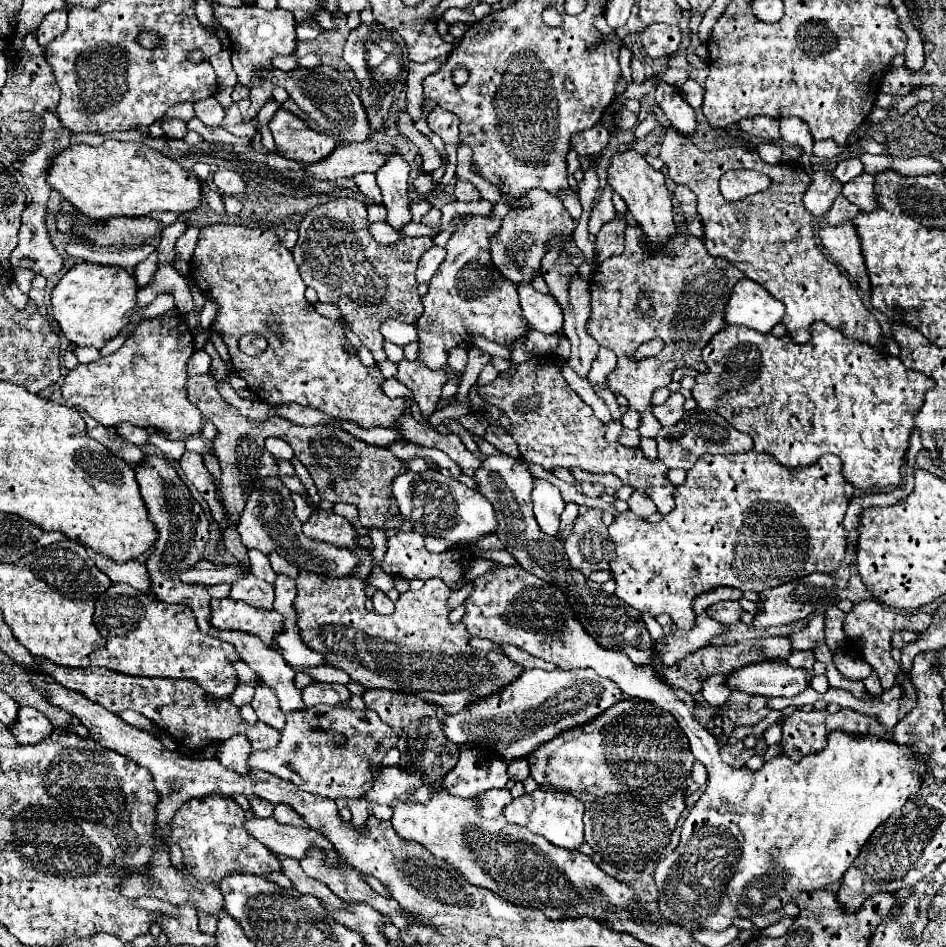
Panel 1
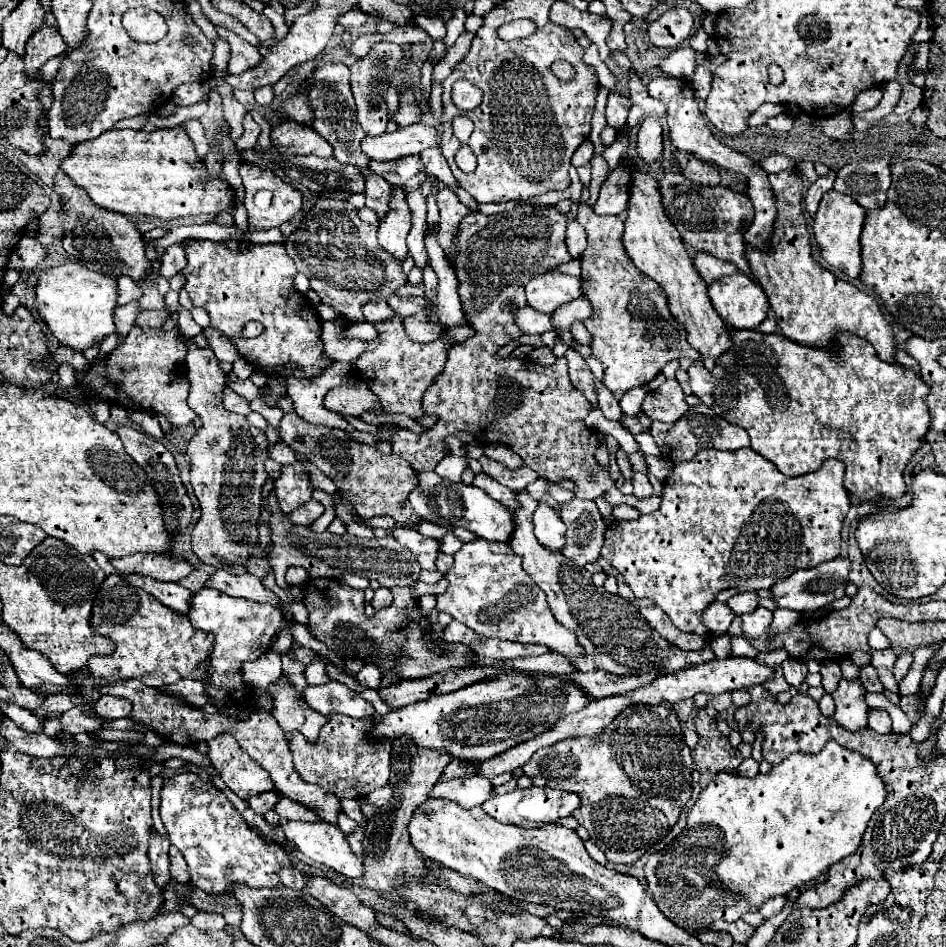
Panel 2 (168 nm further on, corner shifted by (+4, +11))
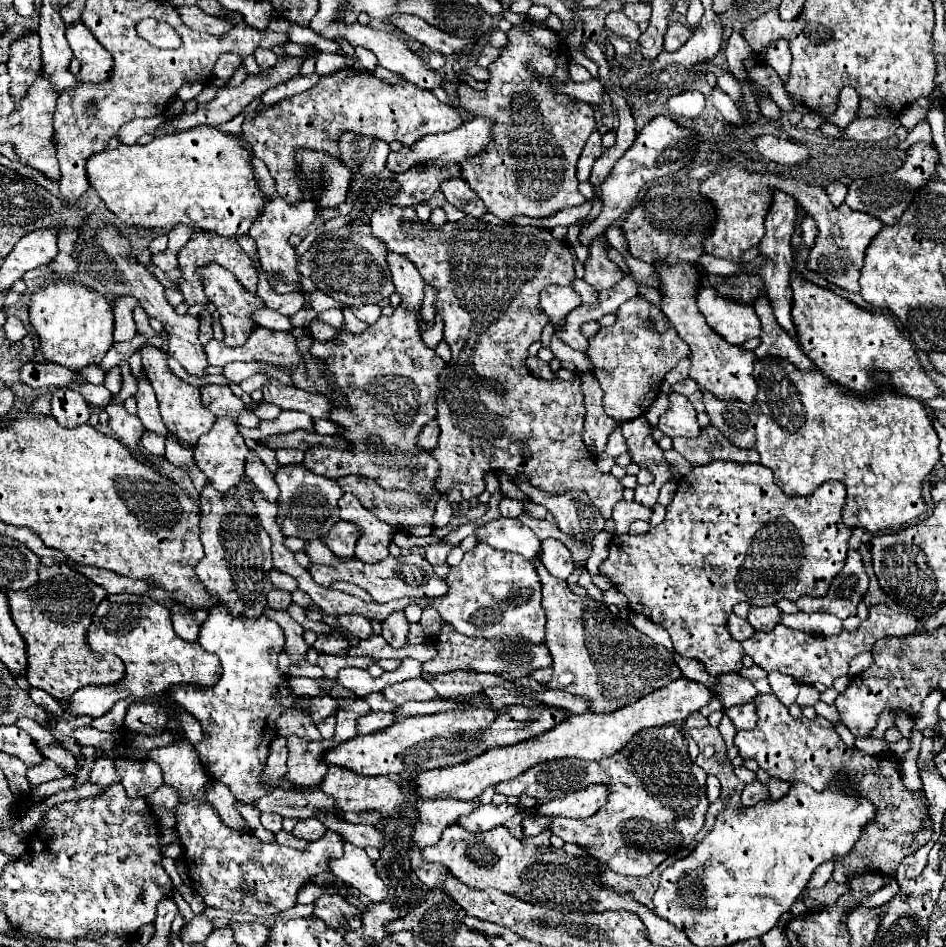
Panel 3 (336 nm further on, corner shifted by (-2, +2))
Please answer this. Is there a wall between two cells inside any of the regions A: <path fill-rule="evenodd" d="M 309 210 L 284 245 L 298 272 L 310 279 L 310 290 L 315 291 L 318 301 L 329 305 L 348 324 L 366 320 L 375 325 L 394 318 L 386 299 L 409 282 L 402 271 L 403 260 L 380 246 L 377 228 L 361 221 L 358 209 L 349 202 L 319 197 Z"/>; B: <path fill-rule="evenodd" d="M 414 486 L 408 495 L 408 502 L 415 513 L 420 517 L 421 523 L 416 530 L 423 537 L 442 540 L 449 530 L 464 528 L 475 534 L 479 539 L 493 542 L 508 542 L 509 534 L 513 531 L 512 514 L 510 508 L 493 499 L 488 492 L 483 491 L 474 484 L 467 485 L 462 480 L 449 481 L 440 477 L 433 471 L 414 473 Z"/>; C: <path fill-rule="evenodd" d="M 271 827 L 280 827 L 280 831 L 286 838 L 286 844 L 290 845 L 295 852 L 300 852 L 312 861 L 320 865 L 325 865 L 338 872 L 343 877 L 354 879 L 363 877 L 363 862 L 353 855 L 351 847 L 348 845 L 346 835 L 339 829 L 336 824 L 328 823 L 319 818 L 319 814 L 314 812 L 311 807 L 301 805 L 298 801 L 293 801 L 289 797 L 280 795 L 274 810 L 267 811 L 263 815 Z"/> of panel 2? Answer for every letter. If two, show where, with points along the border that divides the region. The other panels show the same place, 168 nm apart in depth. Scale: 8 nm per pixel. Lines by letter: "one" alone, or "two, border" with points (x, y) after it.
A: two, border (385, 301), (382, 299), (370, 300), (361, 309), (365, 319)
B: two, border (421, 521), (429, 520), (449, 529)
C: two, border (274, 810), (282, 819), (306, 821), (319, 819)

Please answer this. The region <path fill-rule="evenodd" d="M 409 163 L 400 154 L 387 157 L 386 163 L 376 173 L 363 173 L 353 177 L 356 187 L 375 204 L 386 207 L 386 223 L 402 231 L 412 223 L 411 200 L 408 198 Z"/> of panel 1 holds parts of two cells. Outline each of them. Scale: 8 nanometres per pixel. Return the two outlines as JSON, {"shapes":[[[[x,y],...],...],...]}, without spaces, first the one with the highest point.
{"shapes":[[[[395,154],[388,156],[386,163],[375,173],[388,213],[385,222],[398,231],[412,223],[411,200],[408,198],[410,168],[403,156]]],[[[363,173],[353,177],[356,187],[364,196],[373,200],[375,204],[383,204],[383,196],[377,184],[375,173]]]]}

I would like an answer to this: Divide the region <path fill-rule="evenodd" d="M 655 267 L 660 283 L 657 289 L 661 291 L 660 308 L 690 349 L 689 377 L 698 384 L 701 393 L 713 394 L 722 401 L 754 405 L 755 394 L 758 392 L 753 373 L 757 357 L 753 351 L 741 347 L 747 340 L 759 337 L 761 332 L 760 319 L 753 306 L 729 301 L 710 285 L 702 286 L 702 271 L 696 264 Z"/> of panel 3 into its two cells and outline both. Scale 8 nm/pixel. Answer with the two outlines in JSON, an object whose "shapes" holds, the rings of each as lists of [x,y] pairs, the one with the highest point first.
{"shapes":[[[[683,263],[677,266],[655,265],[657,289],[661,291],[661,310],[669,324],[674,326],[678,336],[690,349],[689,360],[691,367],[689,377],[698,384],[701,393],[713,394],[722,401],[744,402],[748,406],[754,405],[755,394],[758,392],[757,380],[754,378],[754,363],[757,357],[753,351],[743,350],[726,342],[725,338],[706,325],[697,305],[697,293],[701,287],[702,271],[696,264]]],[[[710,285],[699,287],[697,305],[698,310],[700,310],[706,320],[706,325],[710,326],[710,329],[718,334],[718,337],[725,338],[730,345],[741,347],[747,340],[759,337],[761,324],[753,306],[729,301]]]]}

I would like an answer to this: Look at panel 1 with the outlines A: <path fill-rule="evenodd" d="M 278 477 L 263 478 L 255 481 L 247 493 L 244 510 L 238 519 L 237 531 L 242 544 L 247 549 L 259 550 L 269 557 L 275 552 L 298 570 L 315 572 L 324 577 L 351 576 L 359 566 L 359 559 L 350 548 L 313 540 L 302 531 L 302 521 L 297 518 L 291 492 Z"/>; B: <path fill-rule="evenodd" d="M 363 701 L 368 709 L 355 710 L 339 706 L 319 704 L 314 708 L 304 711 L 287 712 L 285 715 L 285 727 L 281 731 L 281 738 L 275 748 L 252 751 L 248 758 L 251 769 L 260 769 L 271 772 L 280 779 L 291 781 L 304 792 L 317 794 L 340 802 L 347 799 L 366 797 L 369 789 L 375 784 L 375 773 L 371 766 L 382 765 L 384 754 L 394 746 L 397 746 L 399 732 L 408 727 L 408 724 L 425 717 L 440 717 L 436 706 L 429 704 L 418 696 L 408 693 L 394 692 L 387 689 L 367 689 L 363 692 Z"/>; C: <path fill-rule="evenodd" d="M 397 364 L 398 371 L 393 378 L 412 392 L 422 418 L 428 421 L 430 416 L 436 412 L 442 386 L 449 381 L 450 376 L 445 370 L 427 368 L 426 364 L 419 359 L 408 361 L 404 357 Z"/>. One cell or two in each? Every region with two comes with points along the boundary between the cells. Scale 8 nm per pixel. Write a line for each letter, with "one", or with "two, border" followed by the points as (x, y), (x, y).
A: one
B: two, border (368, 709), (372, 709), (381, 719), (398, 732)
C: one

